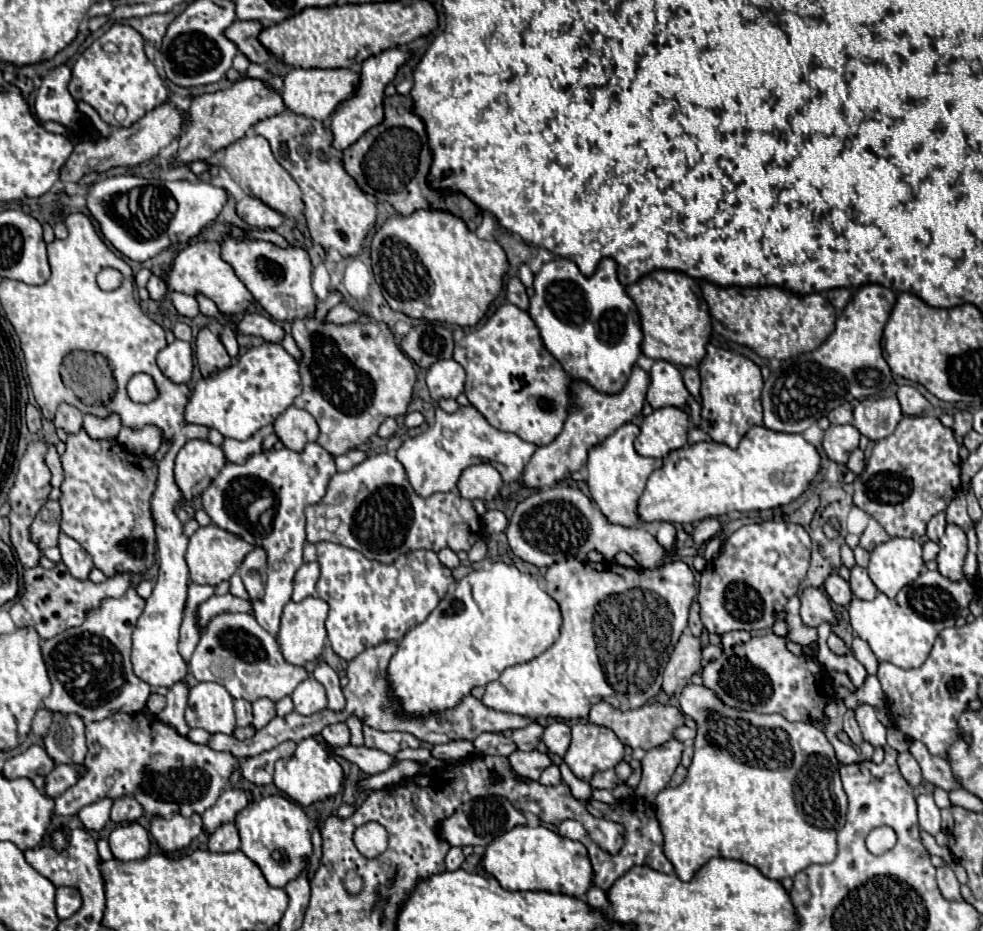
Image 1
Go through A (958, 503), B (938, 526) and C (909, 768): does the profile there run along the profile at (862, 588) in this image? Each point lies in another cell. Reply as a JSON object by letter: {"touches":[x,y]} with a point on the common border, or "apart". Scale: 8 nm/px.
{"A":"apart","B":"apart","C":"apart"}

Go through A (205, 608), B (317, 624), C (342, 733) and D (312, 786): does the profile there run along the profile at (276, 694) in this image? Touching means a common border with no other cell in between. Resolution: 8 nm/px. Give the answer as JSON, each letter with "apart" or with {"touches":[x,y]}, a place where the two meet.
{"A":{"touches":[225,613]},"B":{"touches":[283,656]},"C":"apart","D":"apart"}

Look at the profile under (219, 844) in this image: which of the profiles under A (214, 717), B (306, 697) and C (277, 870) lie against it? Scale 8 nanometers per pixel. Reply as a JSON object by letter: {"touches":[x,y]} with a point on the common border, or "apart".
{"A":"apart","B":"apart","C":{"touches":[238,835]}}

